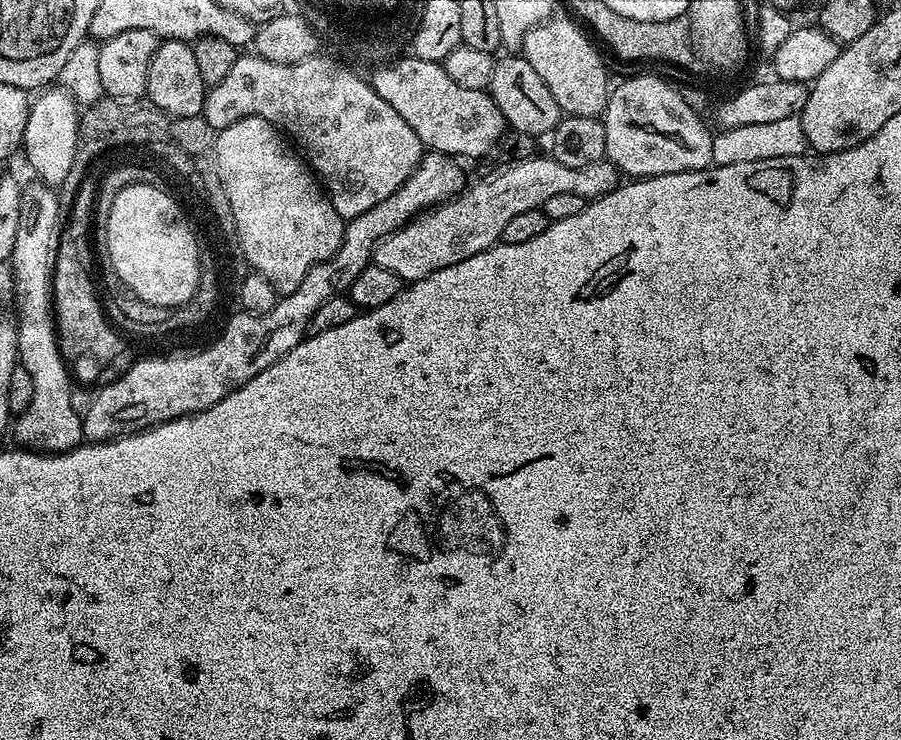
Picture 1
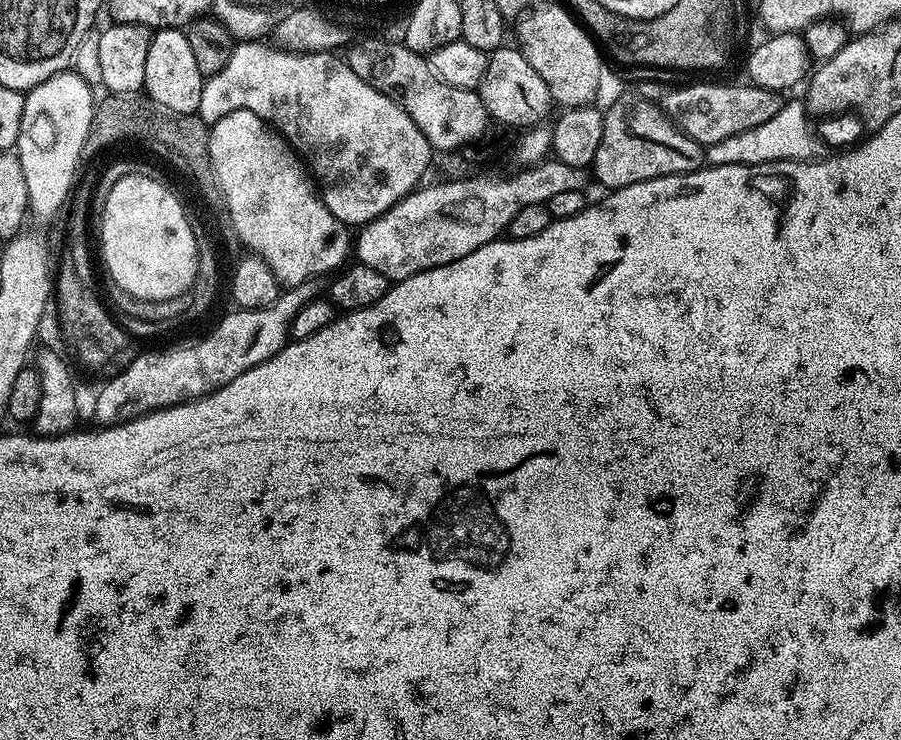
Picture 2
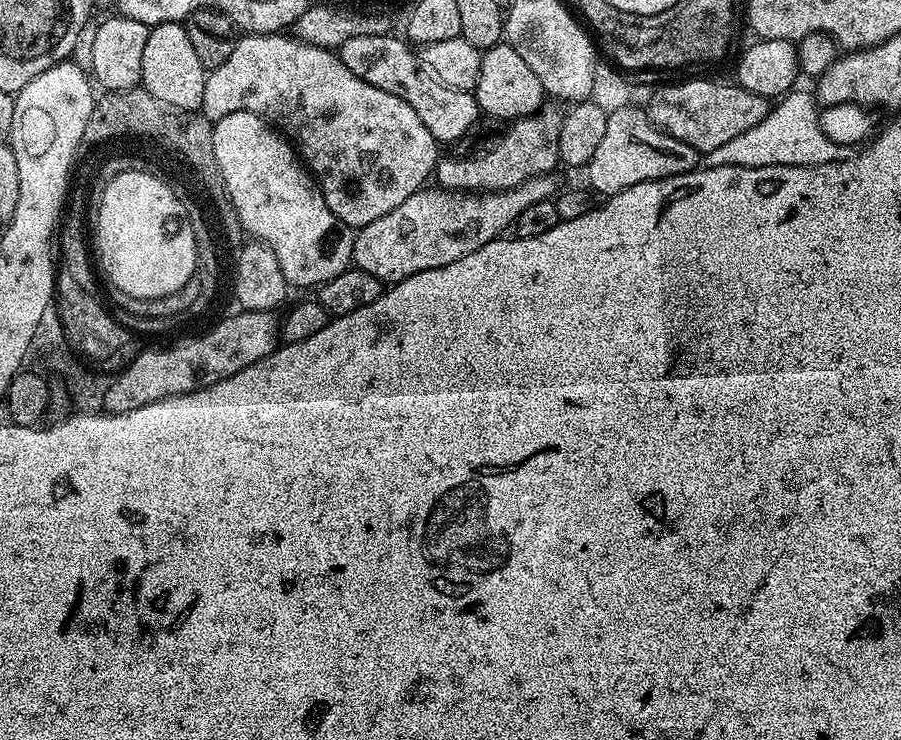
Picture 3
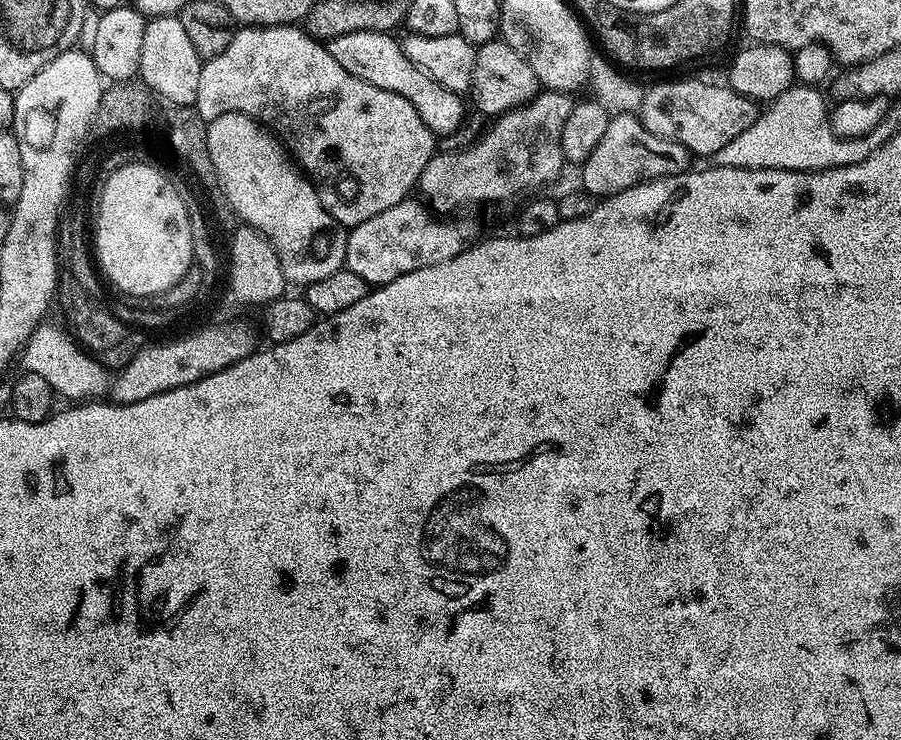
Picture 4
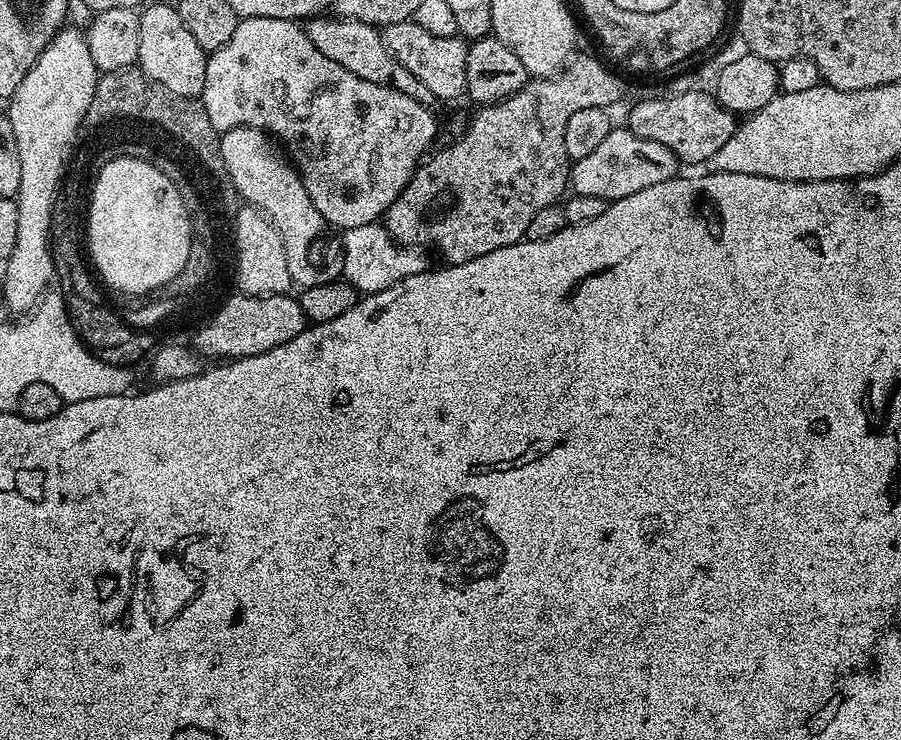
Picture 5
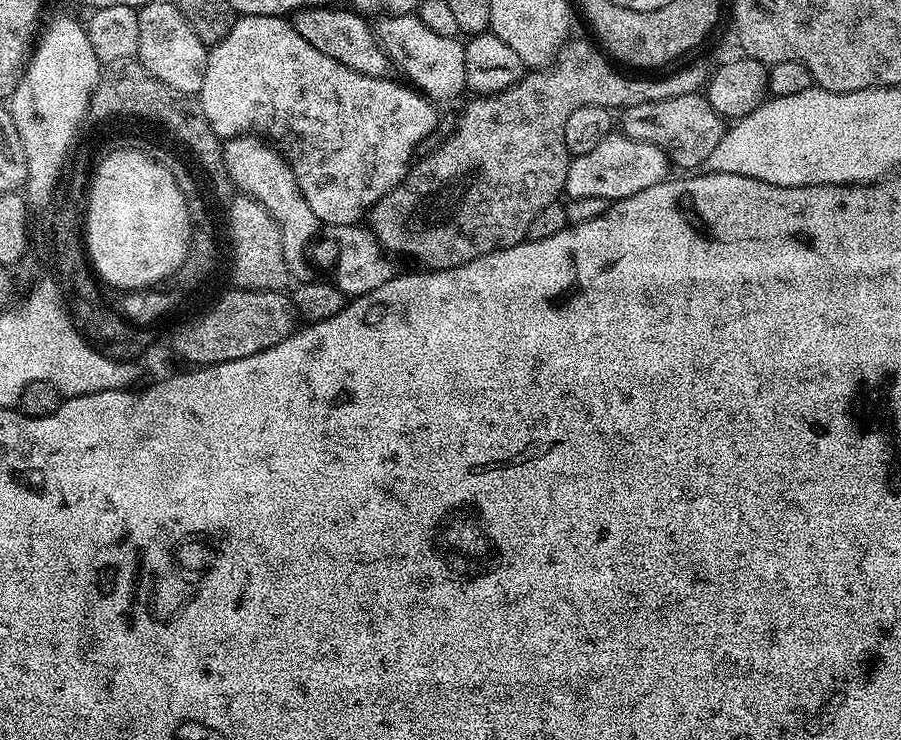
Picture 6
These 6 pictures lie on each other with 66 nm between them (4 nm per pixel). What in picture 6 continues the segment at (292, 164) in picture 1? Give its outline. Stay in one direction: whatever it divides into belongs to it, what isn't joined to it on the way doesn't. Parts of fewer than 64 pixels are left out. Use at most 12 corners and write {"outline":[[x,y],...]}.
{"outline":[[251,134],[228,148],[236,180],[280,228],[289,273],[307,281],[314,210],[292,167]]}

